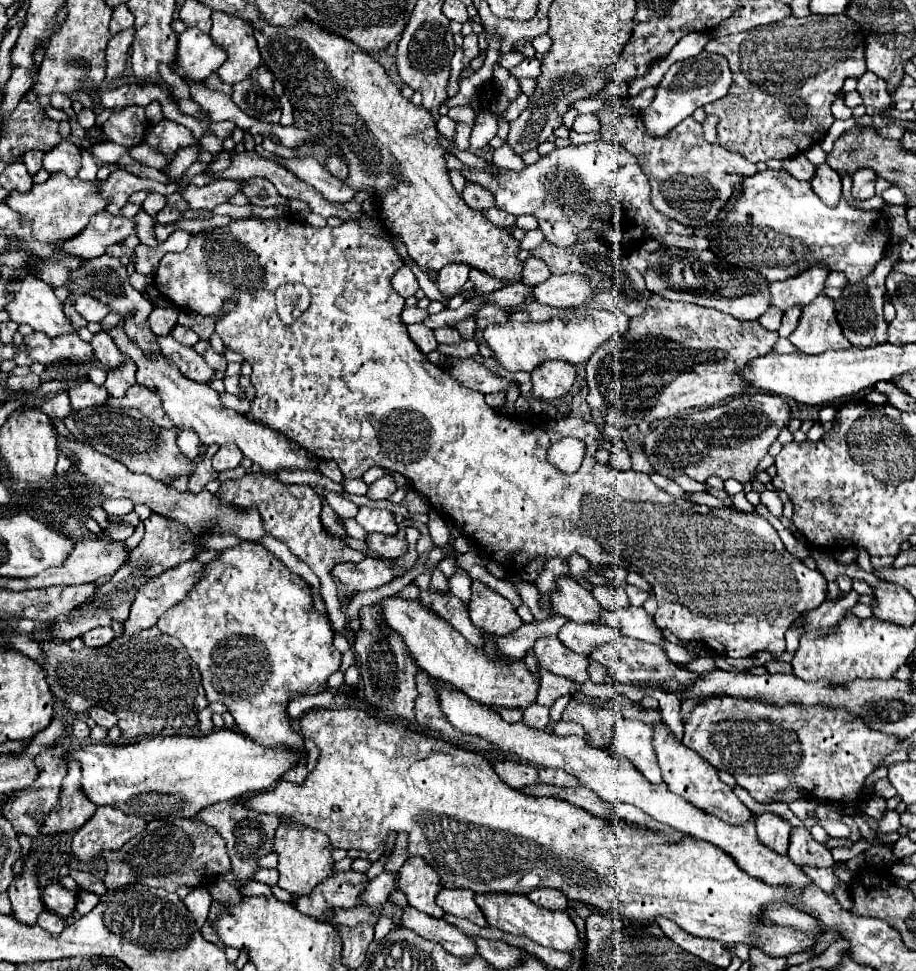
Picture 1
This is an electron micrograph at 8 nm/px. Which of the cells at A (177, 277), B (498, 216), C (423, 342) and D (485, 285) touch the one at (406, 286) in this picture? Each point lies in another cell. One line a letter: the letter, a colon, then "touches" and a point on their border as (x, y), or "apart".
A: touches (392, 287)
B: apart
C: apart
D: apart

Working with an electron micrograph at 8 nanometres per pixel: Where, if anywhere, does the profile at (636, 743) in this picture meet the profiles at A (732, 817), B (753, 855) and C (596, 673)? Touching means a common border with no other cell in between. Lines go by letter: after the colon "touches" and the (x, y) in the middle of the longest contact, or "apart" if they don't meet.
A: touches (656, 755)
B: touches (637, 770)
C: apart

